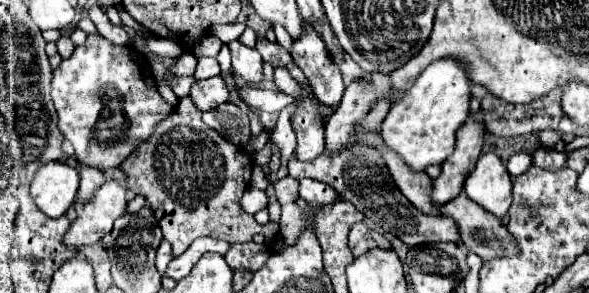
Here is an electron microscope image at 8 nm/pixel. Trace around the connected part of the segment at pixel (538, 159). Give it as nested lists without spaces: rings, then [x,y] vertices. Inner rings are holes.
[[[538,146],[530,152],[532,156],[532,164],[542,168],[542,170],[550,170],[550,172],[556,172],[560,168],[566,166],[566,154],[562,152],[556,152],[552,148],[544,148],[544,146]]]

